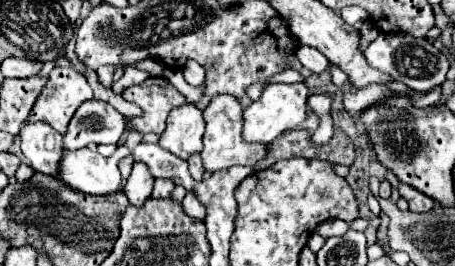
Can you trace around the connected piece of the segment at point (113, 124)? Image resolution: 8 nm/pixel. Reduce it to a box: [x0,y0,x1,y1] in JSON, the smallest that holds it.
[64,100,124,150]

